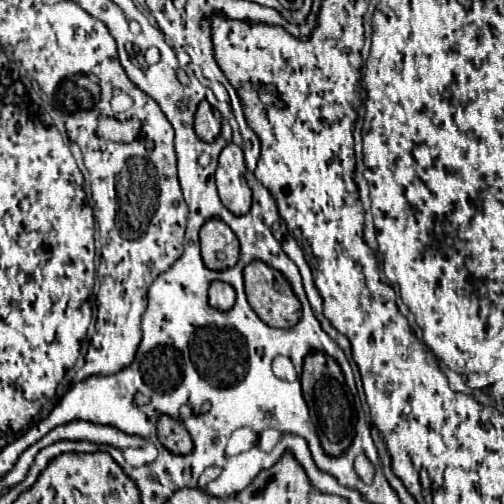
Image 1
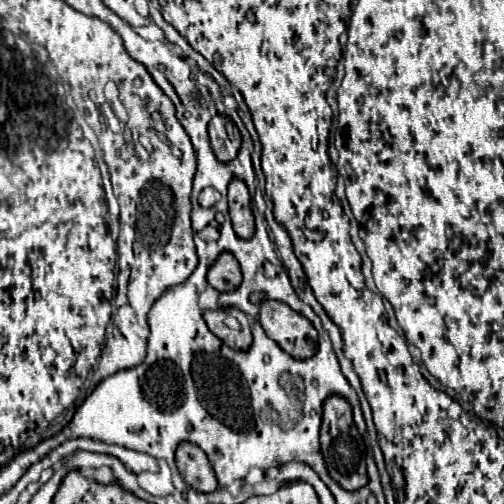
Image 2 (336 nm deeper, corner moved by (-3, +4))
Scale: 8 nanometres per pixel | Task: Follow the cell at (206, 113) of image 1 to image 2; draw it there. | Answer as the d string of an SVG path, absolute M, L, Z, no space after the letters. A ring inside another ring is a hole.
M216 114L210 124L208 124L210 140L212 140L212 150L220 162L232 162L240 150L240 132L236 124L222 114Z

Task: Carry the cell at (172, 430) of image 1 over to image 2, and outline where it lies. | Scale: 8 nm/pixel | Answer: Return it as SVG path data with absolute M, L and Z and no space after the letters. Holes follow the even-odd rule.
M188 442L180 444L180 448L176 450L176 466L178 466L184 482L188 486L196 488L198 492L208 494L218 488L216 474L212 472L210 462L200 448L196 448Z

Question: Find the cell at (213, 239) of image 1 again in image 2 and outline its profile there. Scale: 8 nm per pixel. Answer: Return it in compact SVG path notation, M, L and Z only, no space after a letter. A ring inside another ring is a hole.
M228 252L220 254L216 264L208 270L208 284L218 292L232 292L240 286L242 272L236 258Z

